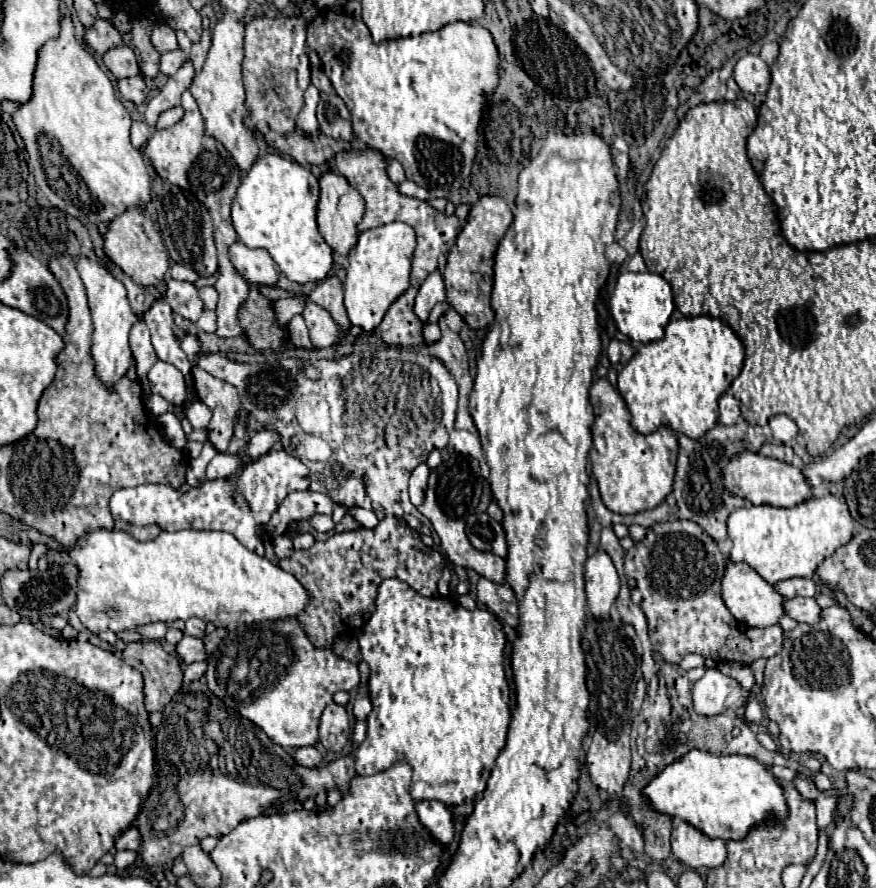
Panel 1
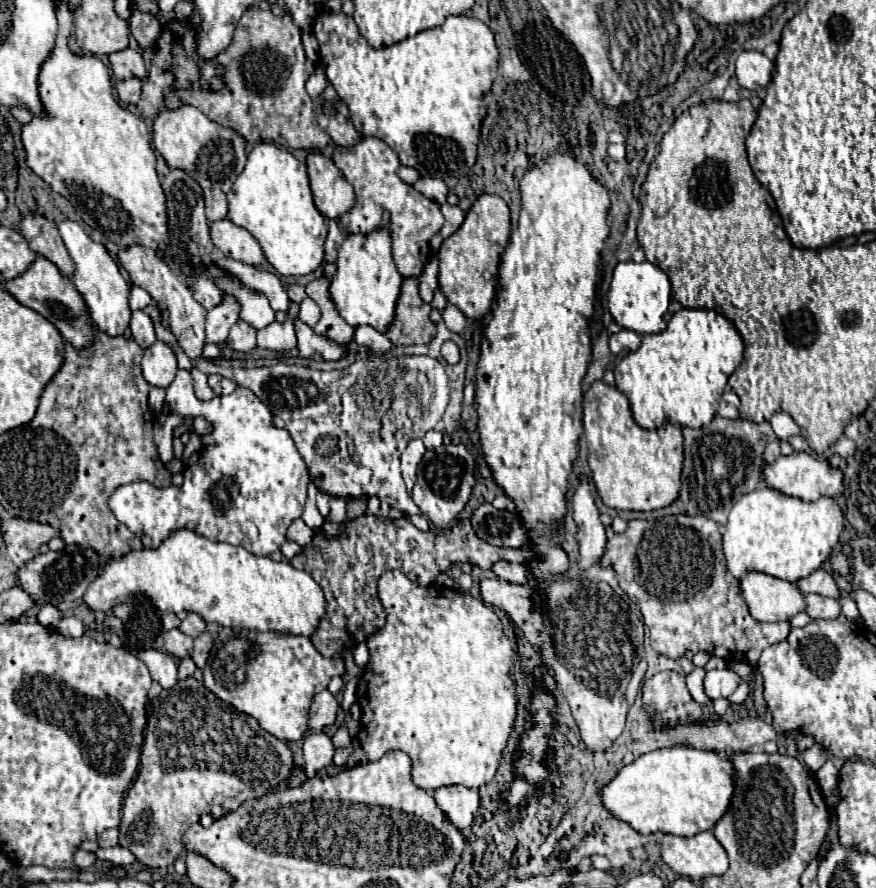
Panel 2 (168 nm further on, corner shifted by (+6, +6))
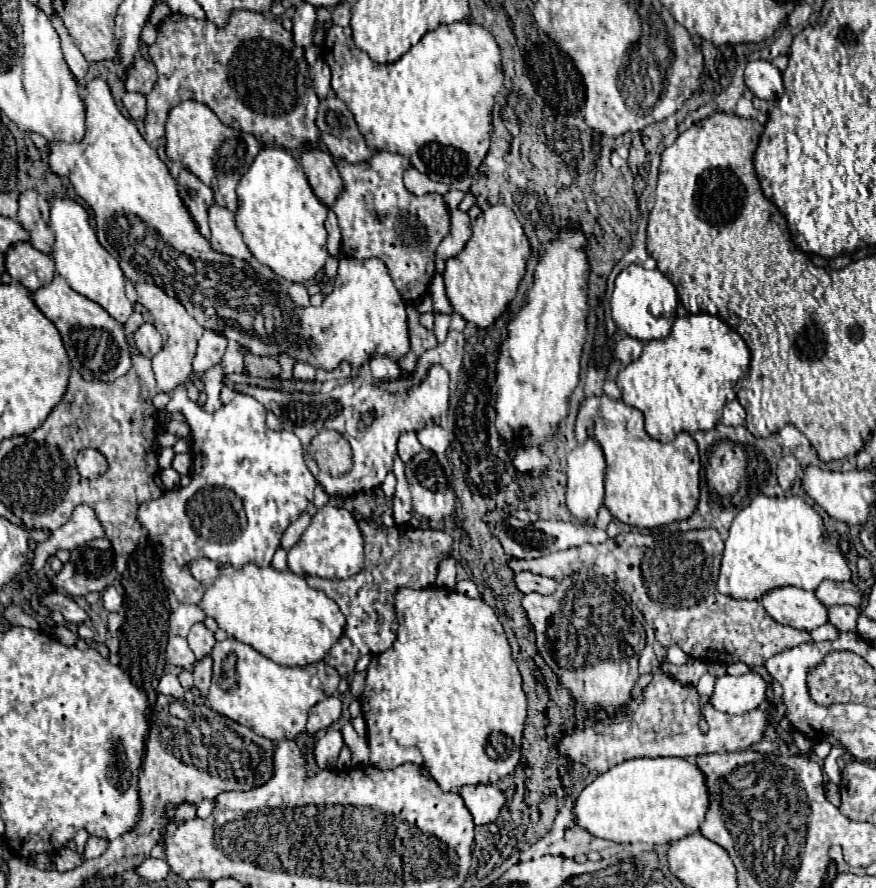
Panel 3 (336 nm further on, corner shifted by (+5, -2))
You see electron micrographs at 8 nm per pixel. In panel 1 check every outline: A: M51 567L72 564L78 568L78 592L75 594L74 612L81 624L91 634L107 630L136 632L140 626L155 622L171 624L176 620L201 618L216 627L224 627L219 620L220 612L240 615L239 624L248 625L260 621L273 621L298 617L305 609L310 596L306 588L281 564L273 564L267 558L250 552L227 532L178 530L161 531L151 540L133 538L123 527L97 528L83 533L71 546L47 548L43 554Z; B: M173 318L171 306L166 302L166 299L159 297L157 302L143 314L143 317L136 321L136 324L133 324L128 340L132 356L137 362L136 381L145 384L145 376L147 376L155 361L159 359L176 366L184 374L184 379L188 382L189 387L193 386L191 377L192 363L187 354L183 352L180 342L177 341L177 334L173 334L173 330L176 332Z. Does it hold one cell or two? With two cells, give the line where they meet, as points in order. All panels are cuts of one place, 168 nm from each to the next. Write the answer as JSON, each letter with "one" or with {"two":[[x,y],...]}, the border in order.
{"A":"one","B":{"two":[[143,318],[150,335],[152,348],[158,358]]}}

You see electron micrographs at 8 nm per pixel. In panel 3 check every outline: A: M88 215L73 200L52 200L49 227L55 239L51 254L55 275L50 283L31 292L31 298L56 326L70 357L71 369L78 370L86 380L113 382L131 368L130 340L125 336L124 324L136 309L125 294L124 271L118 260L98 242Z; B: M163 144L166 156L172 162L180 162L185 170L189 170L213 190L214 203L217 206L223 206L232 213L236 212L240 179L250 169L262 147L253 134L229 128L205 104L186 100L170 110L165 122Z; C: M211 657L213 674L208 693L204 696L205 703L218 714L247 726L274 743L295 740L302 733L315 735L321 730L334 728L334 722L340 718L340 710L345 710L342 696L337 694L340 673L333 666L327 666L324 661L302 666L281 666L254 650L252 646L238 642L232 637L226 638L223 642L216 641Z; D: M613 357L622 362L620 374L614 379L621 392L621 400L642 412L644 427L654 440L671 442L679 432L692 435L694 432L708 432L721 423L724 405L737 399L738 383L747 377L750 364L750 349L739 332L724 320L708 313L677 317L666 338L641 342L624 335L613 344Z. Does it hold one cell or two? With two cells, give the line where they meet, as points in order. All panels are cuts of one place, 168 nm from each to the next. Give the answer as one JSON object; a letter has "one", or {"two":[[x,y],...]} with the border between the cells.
{"A":{"two":[[55,274],[61,275],[75,291],[95,301],[123,327]]},"B":"one","C":{"two":[[336,694],[326,696],[309,710],[305,726],[307,732]]},"D":{"two":[[643,342],[641,354],[622,367]]}}

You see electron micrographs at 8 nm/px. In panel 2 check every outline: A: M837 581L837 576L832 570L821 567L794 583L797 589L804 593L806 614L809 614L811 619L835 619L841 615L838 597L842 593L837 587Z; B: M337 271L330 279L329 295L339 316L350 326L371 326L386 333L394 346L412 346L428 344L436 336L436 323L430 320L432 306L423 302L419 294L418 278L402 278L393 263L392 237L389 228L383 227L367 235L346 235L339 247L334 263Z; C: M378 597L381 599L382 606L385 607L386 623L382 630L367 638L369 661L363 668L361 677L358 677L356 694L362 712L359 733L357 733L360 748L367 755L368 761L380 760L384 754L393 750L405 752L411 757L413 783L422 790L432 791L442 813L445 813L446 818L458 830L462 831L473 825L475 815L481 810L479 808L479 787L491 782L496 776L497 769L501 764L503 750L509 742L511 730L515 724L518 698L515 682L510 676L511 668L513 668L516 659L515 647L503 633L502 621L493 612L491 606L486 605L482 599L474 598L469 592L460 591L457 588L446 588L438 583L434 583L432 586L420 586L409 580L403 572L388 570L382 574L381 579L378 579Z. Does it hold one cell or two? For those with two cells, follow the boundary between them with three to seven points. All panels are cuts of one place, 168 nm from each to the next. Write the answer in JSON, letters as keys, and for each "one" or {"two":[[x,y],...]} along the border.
{"A":{"two":[[804,594],[815,592],[837,599]]},"B":{"two":[[404,278],[395,302],[394,318],[386,332]]},"C":{"two":[[478,789],[452,783],[439,787],[433,792]]}}

